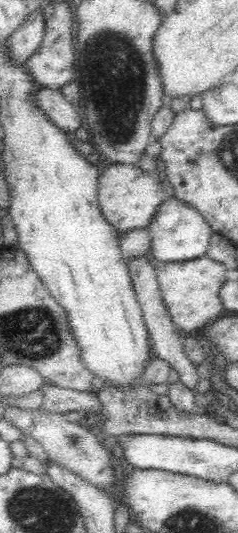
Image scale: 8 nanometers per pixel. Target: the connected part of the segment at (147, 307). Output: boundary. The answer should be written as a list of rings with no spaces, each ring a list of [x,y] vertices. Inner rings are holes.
[[[144,257],[135,259],[135,261],[127,261],[131,285],[135,292],[137,301],[139,302],[147,332],[149,332],[149,343],[151,345],[152,355],[169,364],[171,369],[177,373],[179,379],[198,394],[198,372],[194,364],[190,361],[190,358],[185,354],[182,345],[183,333],[178,330],[177,326],[175,326],[169,312],[167,311],[167,306],[163,301],[162,293],[159,289],[159,280],[156,276],[155,265],[156,263],[151,264]]]

